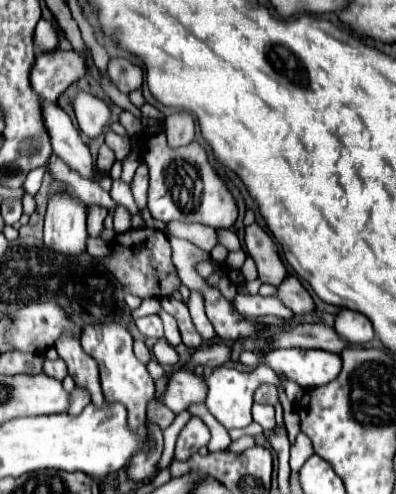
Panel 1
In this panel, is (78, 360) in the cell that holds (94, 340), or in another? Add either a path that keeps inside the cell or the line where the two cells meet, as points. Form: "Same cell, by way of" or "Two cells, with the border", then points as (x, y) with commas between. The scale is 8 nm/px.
Two cells, with the border (80, 339), (83, 350), (89, 356), (92, 356), (99, 365), (99, 378), (106, 403)

